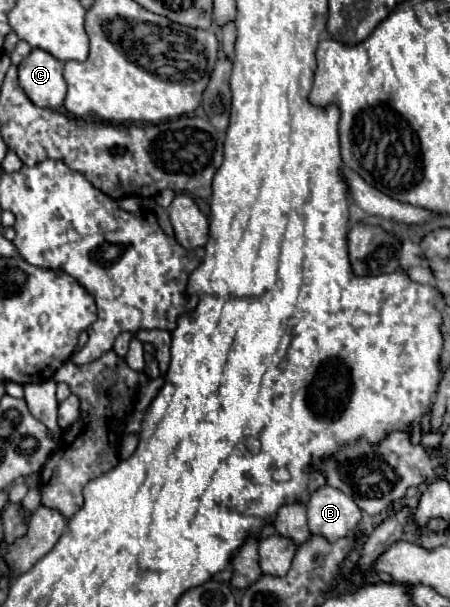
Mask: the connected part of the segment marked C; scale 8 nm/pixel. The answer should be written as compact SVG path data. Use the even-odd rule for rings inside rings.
M32 49L32 53L18 65L20 87L34 105L58 109L64 103L66 83L62 65L62 61L44 49Z

